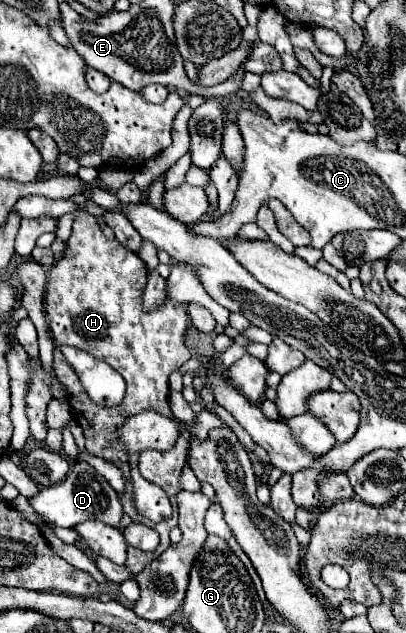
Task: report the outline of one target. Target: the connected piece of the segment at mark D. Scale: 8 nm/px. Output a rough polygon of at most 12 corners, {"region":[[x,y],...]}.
{"region":[[92,465],[68,477],[30,505],[58,527],[102,521],[120,527],[118,493]]}

